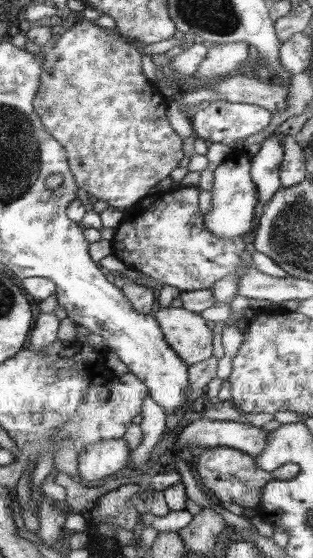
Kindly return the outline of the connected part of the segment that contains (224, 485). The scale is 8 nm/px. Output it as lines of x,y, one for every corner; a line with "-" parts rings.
228,447
207,448
198,456
196,472
200,475
201,481
212,490
215,498
223,504
239,504
245,509
258,510
260,507
260,495
262,487
272,480
272,474
262,470
256,464
256,458
246,452

